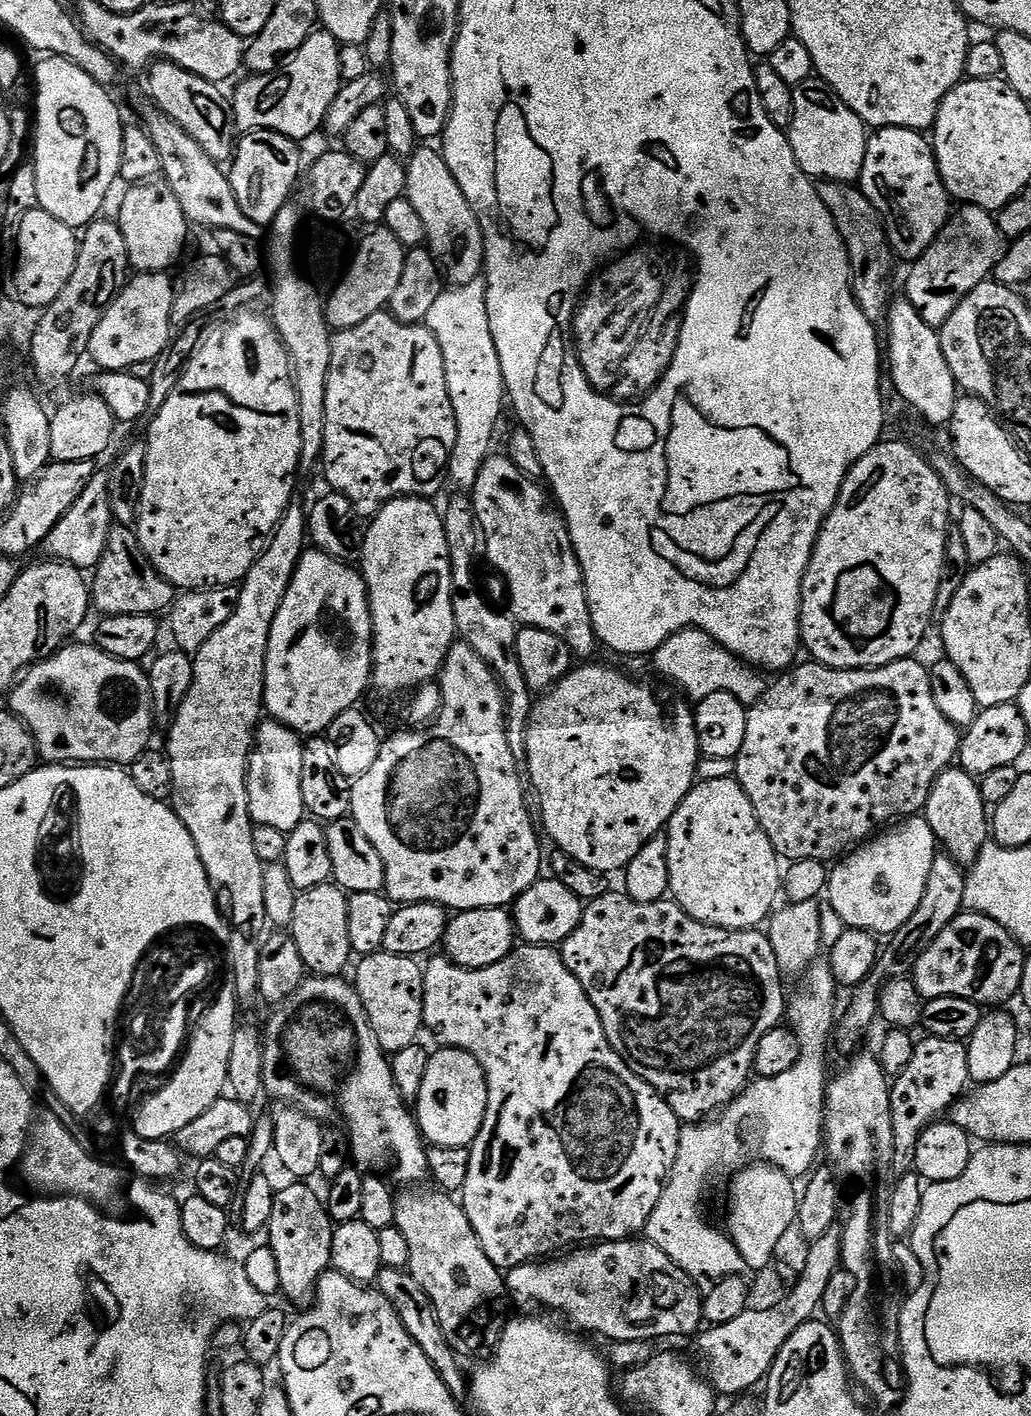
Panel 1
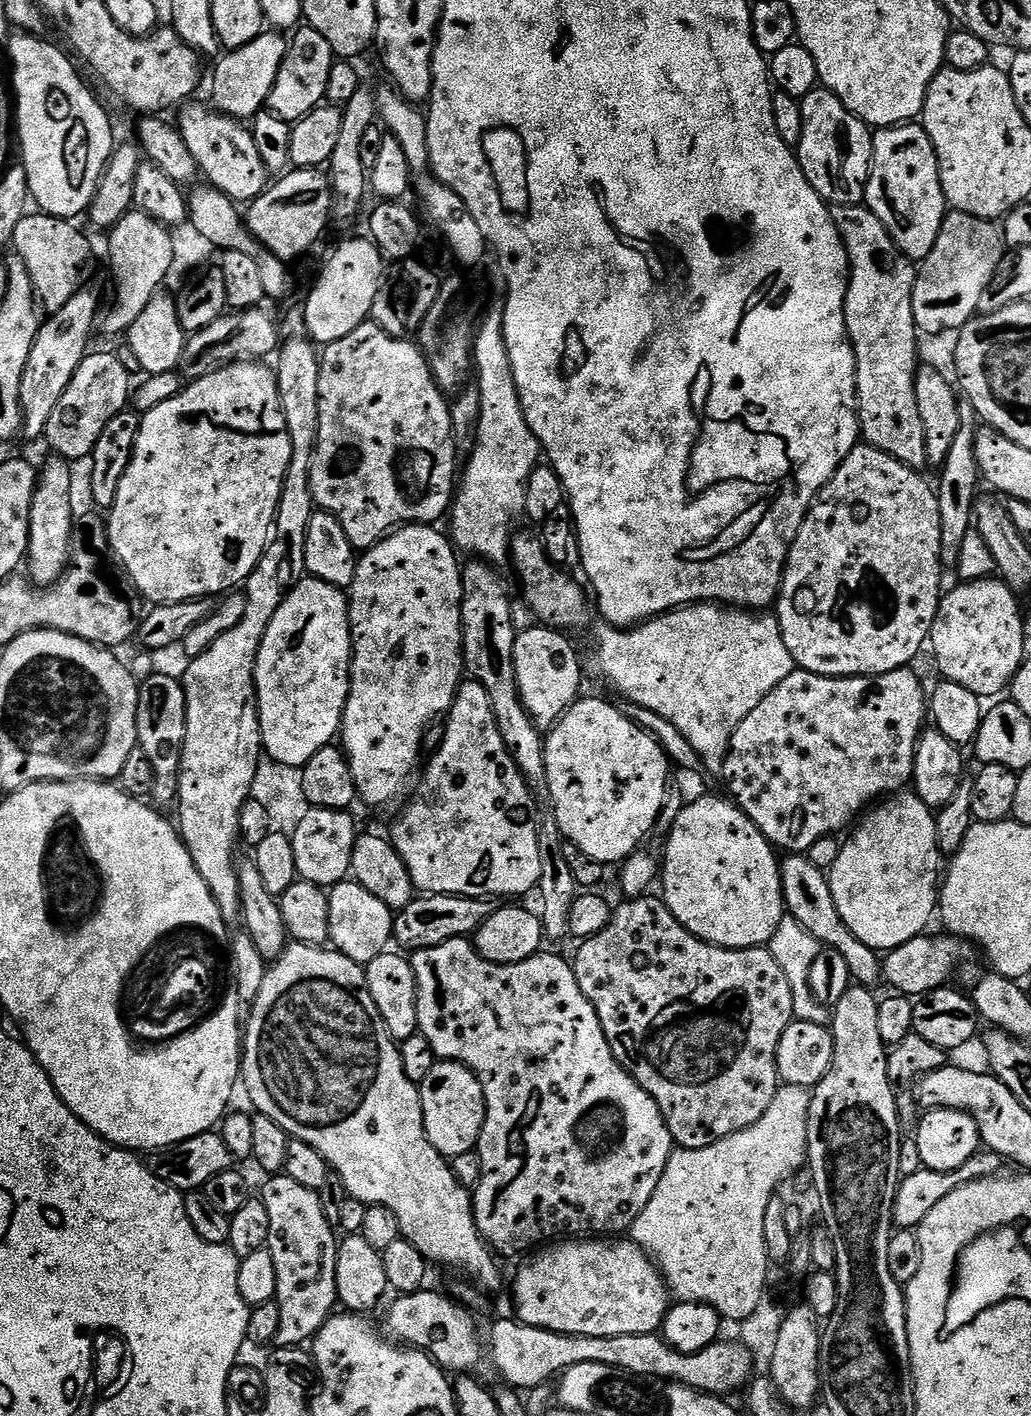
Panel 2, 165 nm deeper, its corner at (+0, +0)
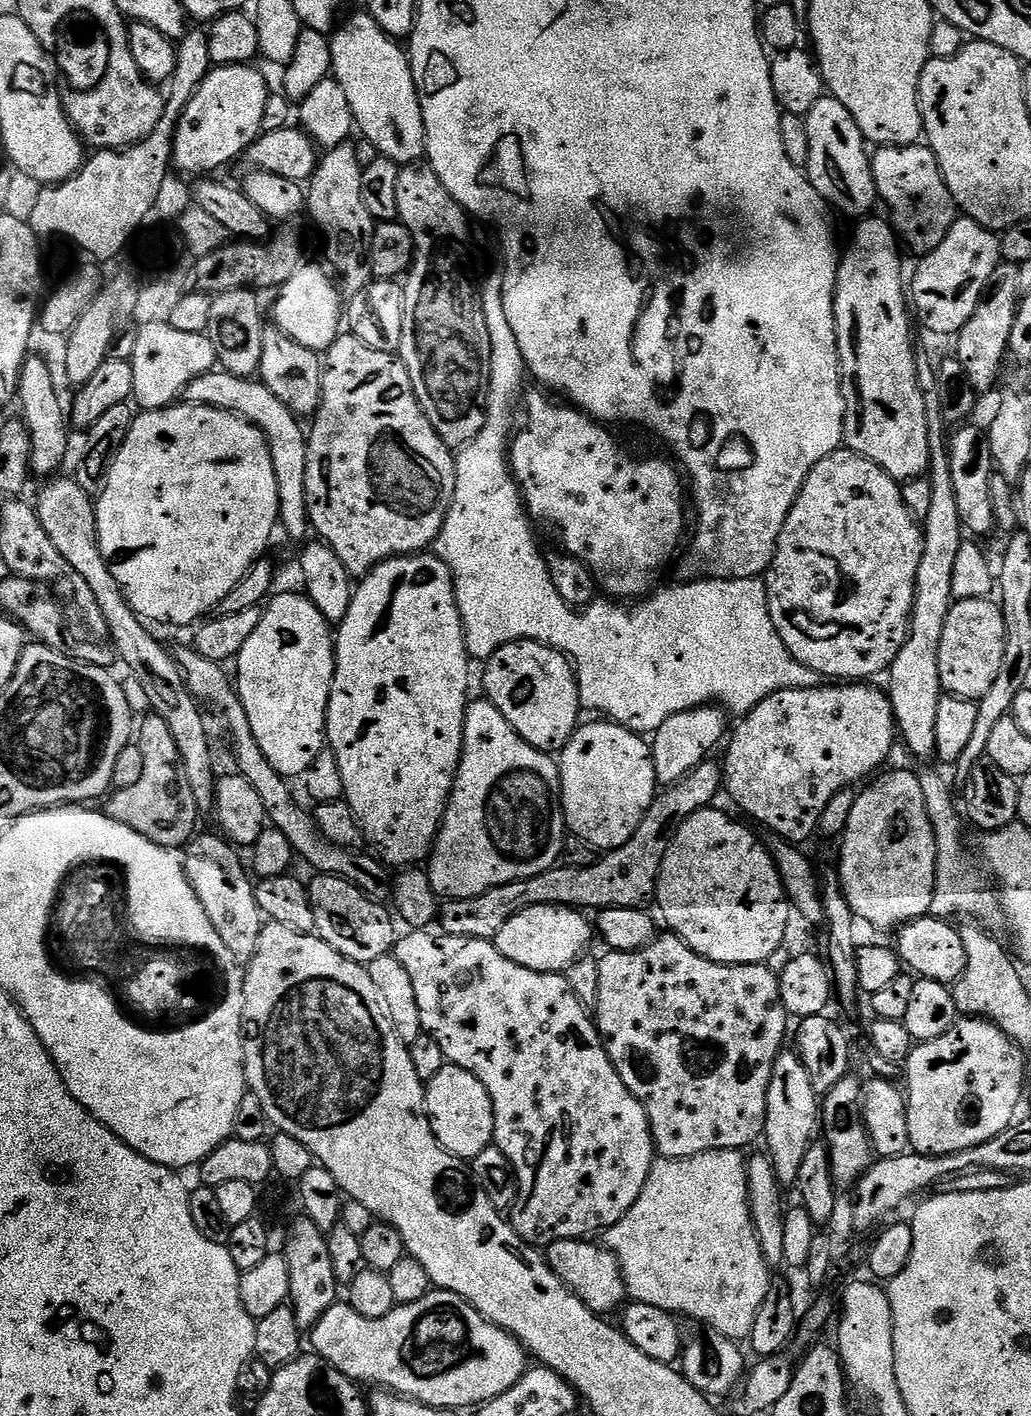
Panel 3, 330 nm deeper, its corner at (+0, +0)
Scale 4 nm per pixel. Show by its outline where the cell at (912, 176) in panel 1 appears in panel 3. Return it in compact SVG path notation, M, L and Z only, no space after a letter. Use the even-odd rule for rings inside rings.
M920 142L877 147L872 156L872 177L876 179L879 199L883 203L885 200L892 211L890 220L899 239L919 254L936 249L958 218L958 209L932 149Z

